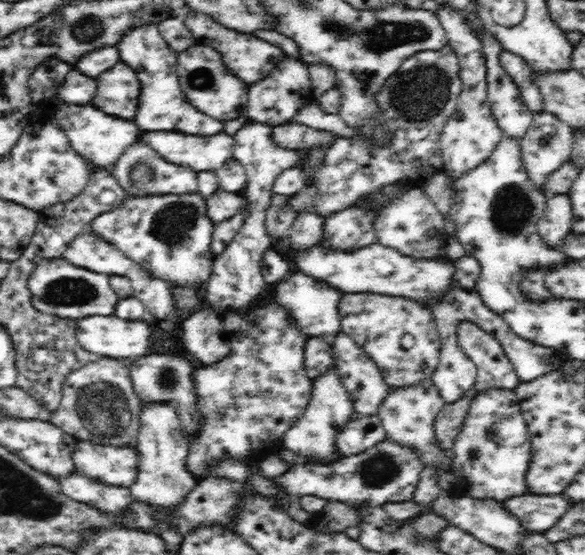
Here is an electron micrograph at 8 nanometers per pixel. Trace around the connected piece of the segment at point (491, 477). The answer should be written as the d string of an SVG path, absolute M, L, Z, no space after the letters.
M500 387L483 390L471 402L463 429L455 438L450 458L457 479L453 494L496 500L527 494L526 478L531 456L529 427L514 389Z

